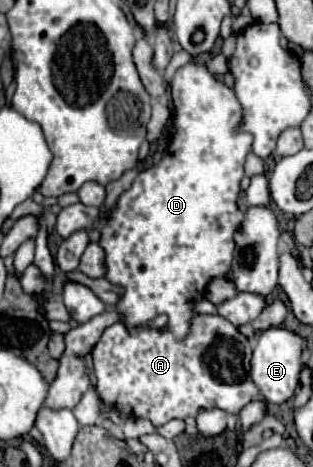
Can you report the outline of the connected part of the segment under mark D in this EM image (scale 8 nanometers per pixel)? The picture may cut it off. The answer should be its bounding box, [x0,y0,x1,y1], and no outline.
[99,63,253,339]

